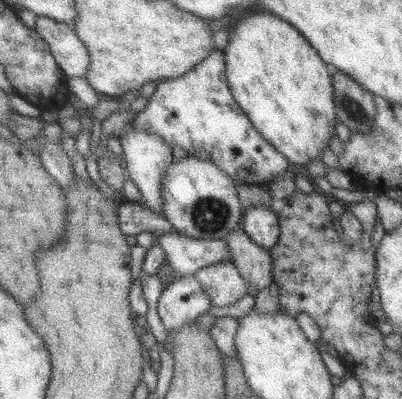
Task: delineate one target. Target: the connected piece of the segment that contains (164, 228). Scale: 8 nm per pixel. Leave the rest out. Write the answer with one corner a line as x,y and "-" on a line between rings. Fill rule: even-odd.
140,201
135,203
124,203
117,207
118,228
124,235
136,235
137,233
151,233
157,236
163,233
172,233
176,231
168,221
145,207

